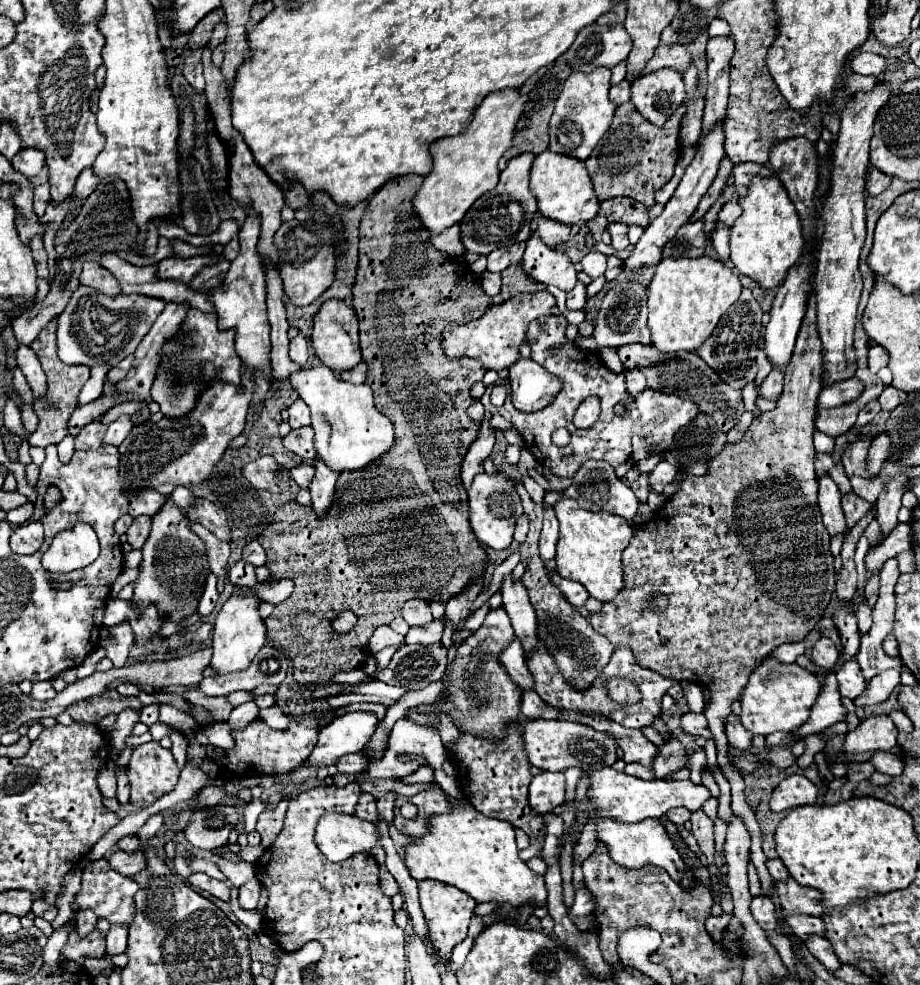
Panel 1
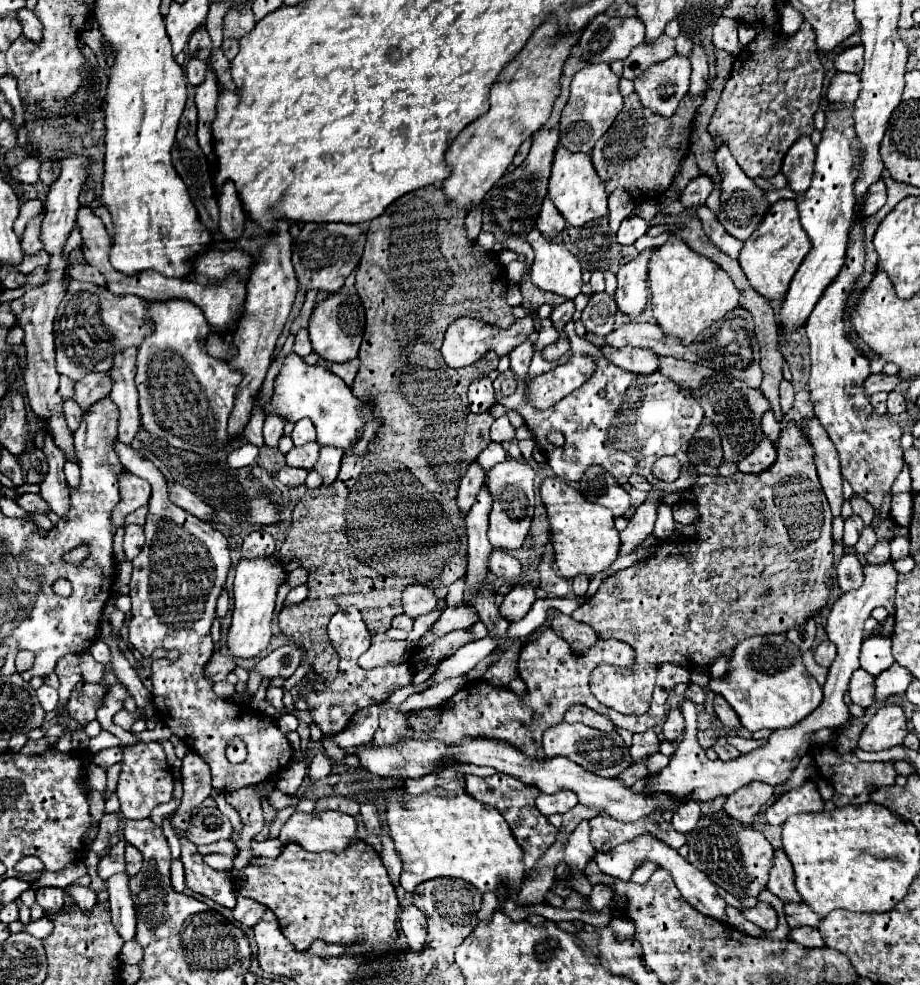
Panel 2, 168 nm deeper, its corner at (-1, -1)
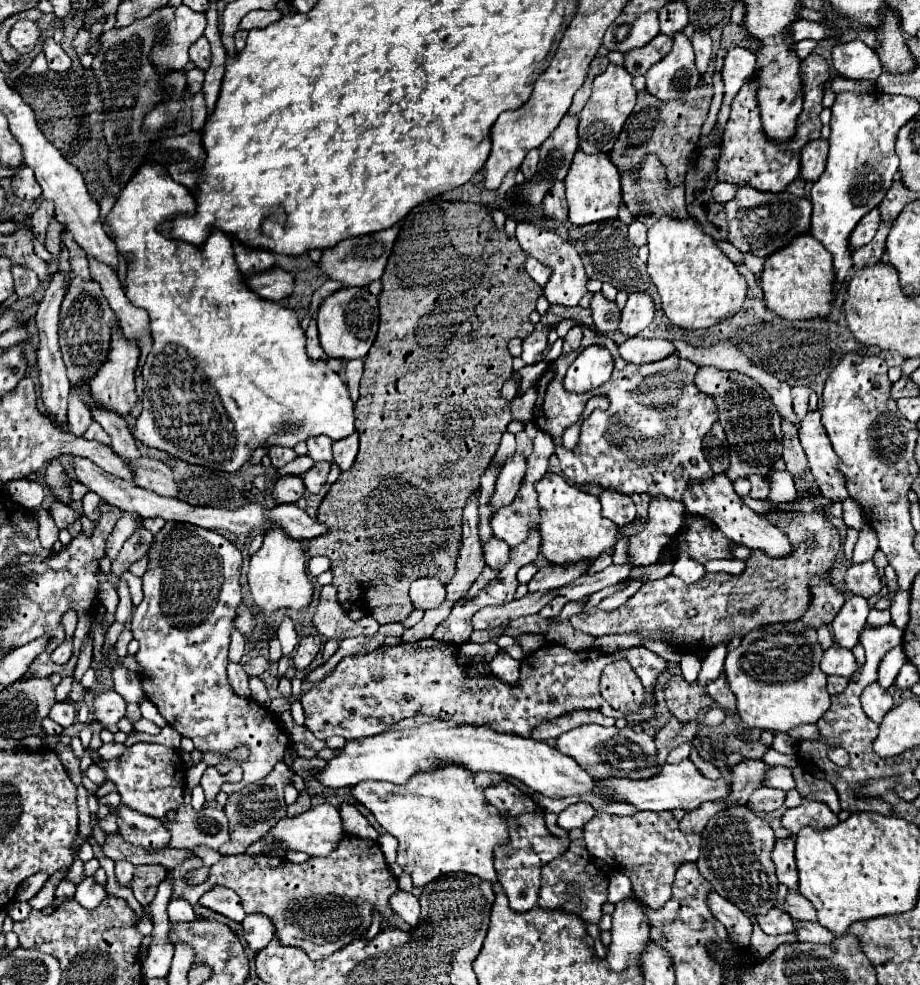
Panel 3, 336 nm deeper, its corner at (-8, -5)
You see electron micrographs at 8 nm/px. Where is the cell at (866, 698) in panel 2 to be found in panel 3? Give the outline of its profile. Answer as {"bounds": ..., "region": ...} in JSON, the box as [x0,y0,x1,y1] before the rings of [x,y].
{"bounds":[862,682,894,724],"region":[[[878,682],[870,684],[862,696],[862,710],[866,712],[868,718],[872,718],[876,724],[882,722],[882,718],[894,708],[894,700],[886,688],[882,688]]]}

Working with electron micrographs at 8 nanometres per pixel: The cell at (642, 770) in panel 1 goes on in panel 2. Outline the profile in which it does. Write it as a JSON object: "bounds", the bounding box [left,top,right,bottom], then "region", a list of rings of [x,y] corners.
{"bounds":[647,752,669,774],"region":[[[657,752],[657,754],[653,754],[653,756],[647,758],[647,770],[649,770],[649,774],[661,772],[661,768],[665,768],[667,764],[669,764],[669,756],[665,756],[661,752]]]}

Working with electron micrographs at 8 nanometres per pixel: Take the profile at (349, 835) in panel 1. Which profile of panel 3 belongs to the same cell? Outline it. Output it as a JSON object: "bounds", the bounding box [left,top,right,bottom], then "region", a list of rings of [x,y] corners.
{"bounds":[264,804,344,856],"region":[[[320,804],[294,818],[282,818],[266,836],[270,836],[270,844],[264,848],[266,854],[280,846],[282,850],[298,850],[310,856],[328,856],[338,846],[340,838],[344,836],[344,830],[338,810],[332,804]]]}

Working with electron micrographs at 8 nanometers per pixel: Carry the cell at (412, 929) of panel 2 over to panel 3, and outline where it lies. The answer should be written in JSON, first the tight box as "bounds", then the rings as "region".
{"bounds":[390,890,420,928],"region":[[[398,890],[392,898],[390,898],[390,906],[396,914],[400,914],[412,928],[418,926],[418,916],[420,916],[420,904],[416,900],[416,896],[412,892],[404,892]]]}

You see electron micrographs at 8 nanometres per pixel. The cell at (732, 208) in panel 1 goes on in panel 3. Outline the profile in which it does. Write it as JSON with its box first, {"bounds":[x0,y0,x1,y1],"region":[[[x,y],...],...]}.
{"bounds":[724,186,812,258],"region":[[[736,186],[738,196],[736,200],[724,204],[728,216],[728,232],[730,242],[746,254],[754,254],[758,258],[768,258],[784,244],[792,242],[800,234],[810,232],[810,216],[812,216],[812,202],[800,196],[792,196],[788,192],[772,194],[772,192],[758,192],[746,186]]]}

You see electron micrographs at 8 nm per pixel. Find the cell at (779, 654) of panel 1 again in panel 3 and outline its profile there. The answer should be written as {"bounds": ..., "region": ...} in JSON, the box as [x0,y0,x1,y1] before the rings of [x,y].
{"bounds":[802,578,846,628],"region":[[[812,578],[810,594],[812,594],[812,602],[802,618],[804,618],[804,624],[812,628],[830,624],[838,614],[838,610],[842,608],[842,604],[846,602],[844,592],[836,588],[830,578]]]}

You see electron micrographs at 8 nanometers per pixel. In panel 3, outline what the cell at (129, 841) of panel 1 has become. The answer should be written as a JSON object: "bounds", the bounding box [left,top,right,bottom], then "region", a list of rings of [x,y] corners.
{"bounds":[132,864,166,906],"region":[[[158,864],[136,866],[134,868],[132,892],[134,892],[136,900],[142,906],[150,906],[152,904],[152,900],[156,896],[156,890],[158,890],[158,884],[164,880],[164,874],[166,874],[166,868],[158,866]]]}

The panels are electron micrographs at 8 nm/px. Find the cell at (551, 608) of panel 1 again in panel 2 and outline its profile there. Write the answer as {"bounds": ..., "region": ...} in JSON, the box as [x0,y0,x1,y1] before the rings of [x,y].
{"bounds":[547,608,599,656],"region":[[[555,608],[547,610],[547,622],[555,634],[559,634],[561,638],[565,638],[565,642],[569,642],[571,650],[577,656],[585,654],[585,650],[595,646],[595,642],[599,640],[597,634],[593,634],[593,630],[587,624],[577,622],[571,616],[565,616],[563,612],[559,612]]]}

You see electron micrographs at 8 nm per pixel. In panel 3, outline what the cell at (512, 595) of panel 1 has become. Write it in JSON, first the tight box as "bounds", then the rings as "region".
{"bounds":[484,536,510,570],"region":[[[494,536],[484,544],[484,560],[488,566],[492,566],[496,570],[500,570],[508,562],[508,552],[510,552],[510,548]]]}

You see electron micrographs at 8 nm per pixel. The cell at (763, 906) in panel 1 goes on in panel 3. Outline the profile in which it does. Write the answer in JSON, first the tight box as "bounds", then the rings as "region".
{"bounds":[756,908,794,936],"region":[[[772,908],[768,914],[756,916],[756,922],[766,934],[772,934],[772,936],[794,932],[794,920],[782,908]]]}

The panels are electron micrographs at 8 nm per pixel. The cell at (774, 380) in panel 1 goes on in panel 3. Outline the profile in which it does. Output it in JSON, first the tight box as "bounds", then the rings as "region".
{"bounds":[792,386,810,420],"region":[[[796,386],[792,388],[792,398],[794,398],[794,412],[802,420],[808,412],[808,400],[810,400],[810,390],[806,386]]]}

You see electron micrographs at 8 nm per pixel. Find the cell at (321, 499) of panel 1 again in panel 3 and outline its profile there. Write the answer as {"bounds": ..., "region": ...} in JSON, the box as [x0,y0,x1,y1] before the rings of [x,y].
{"bounds":[332,432,358,472],"region":[[[354,432],[352,436],[340,442],[334,442],[332,450],[334,450],[334,464],[338,464],[342,472],[348,470],[354,464],[356,454],[358,454],[358,432]]]}

